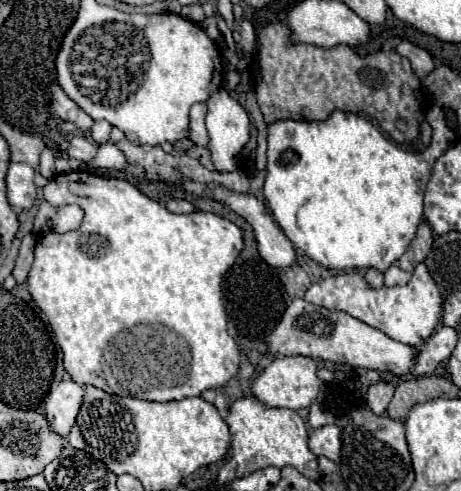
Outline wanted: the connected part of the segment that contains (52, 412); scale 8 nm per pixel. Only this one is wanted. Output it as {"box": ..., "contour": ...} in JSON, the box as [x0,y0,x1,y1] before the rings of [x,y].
{"box":[46,380,84,436],"contour":[[[62,380],[46,398],[46,416],[50,428],[66,436],[76,422],[82,400],[84,400],[84,386],[72,380]]]}

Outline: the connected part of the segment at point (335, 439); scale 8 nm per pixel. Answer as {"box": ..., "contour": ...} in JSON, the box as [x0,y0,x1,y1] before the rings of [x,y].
{"box":[310,426,340,462],"contour":[[[322,426],[310,432],[310,450],[316,456],[326,456],[334,462],[340,460],[340,428]]]}

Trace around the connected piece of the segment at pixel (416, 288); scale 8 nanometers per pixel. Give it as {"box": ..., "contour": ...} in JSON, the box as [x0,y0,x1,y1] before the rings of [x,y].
{"box":[304,264,444,348],"contour":[[[424,264],[416,266],[408,284],[394,286],[394,288],[386,288],[386,286],[378,288],[378,290],[368,288],[362,272],[330,276],[330,278],[324,278],[324,280],[312,284],[306,290],[304,300],[310,304],[316,304],[316,306],[324,306],[328,310],[348,312],[350,316],[366,322],[368,326],[382,330],[386,336],[390,336],[402,344],[414,346],[414,348],[420,348],[434,334],[436,326],[442,320],[442,304],[444,304],[442,294]]]}

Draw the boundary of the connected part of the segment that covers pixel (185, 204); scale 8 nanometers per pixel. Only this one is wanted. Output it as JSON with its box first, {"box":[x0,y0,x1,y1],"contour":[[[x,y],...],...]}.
{"box":[166,198,196,214],"contour":[[[174,198],[174,200],[170,200],[170,202],[166,204],[166,208],[168,208],[170,212],[174,212],[174,214],[190,214],[190,212],[196,210],[196,208],[194,208],[188,200],[184,200],[184,198]]]}

